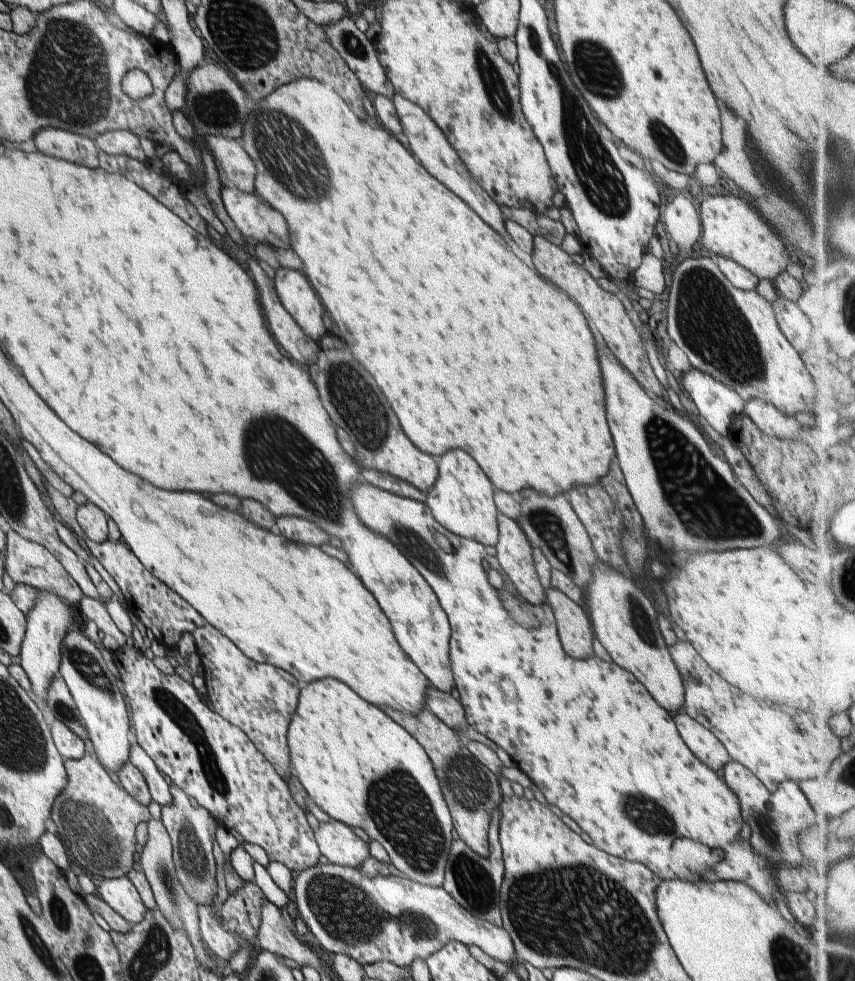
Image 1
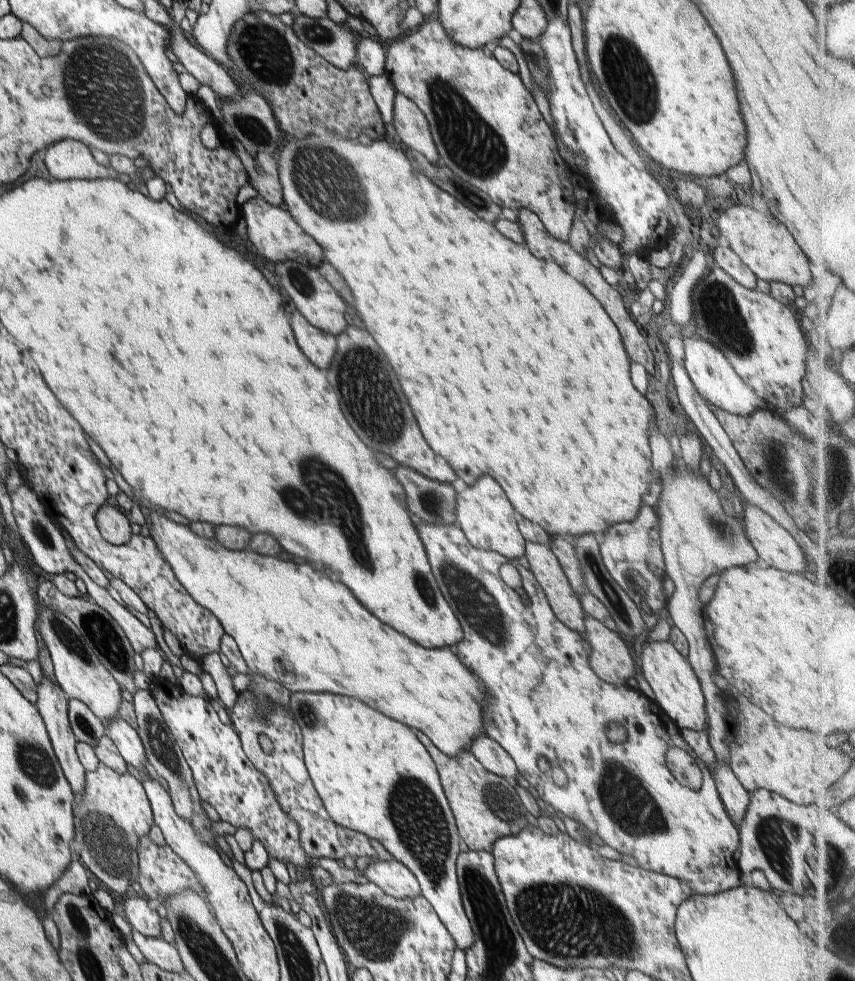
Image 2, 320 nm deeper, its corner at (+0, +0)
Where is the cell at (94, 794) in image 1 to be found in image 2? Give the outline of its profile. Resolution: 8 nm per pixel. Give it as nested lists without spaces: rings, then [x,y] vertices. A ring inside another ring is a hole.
[[[99,763],[98,768],[87,771],[85,777],[83,794],[76,798],[73,810],[74,844],[70,844],[70,848],[74,848],[74,854],[78,852],[76,856],[86,868],[86,872],[93,872],[98,880],[102,880],[102,884],[106,884],[110,892],[114,892],[114,896],[122,896],[122,893],[130,888],[131,883],[136,882],[139,875],[137,842],[153,827],[155,823],[153,810],[142,783],[128,772],[119,775],[113,768]]]

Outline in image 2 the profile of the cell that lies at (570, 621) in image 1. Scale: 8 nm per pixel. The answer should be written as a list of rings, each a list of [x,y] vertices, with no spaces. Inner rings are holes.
[[[585,616],[583,636],[590,643],[589,663],[598,678],[618,686],[627,684],[629,679],[634,678],[634,660],[618,633],[594,617]]]

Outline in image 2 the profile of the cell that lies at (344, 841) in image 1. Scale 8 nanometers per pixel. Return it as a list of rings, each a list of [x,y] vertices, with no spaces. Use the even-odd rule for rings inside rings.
[[[378,859],[376,863],[358,863],[356,871],[395,899],[414,899],[423,896],[416,875],[396,859],[388,862]]]

